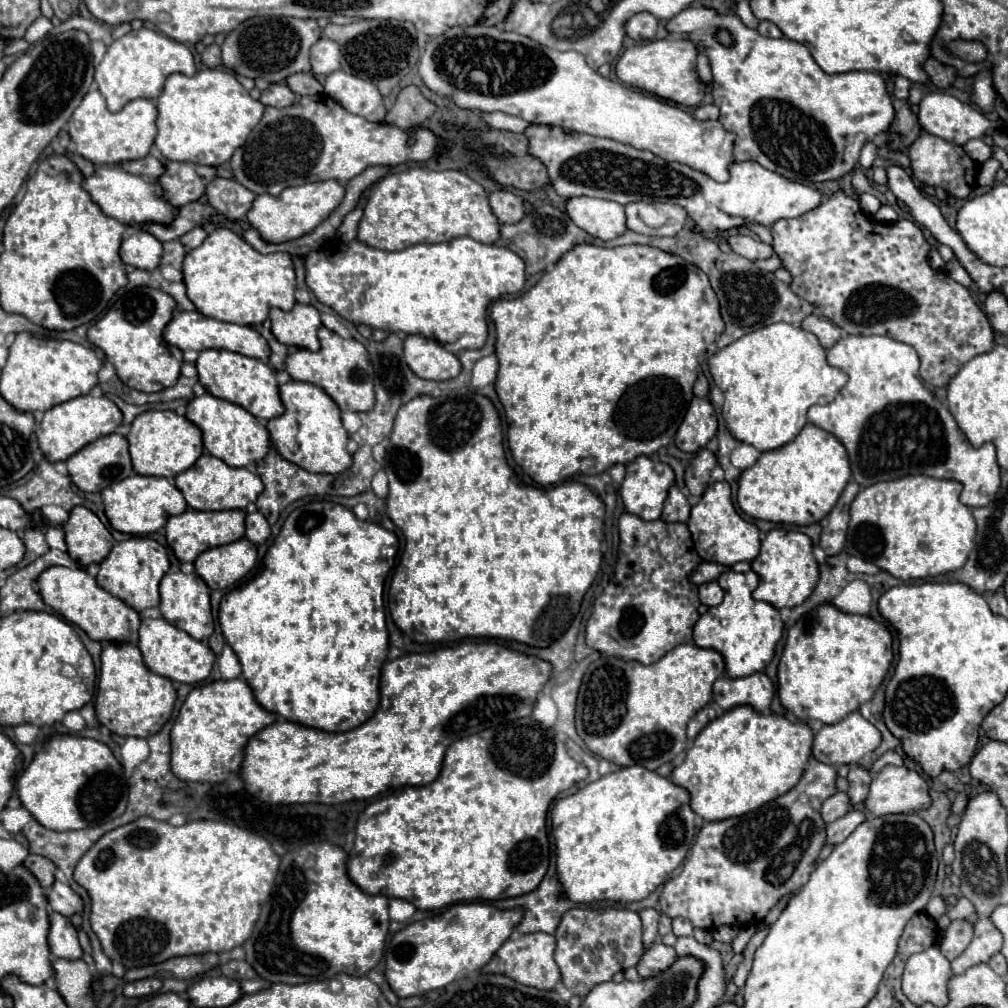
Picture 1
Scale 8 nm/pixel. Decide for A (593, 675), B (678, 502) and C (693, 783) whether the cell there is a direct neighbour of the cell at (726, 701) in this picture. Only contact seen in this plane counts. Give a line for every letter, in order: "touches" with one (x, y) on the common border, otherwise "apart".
A: touches (712, 687)
B: apart
C: touches (751, 707)

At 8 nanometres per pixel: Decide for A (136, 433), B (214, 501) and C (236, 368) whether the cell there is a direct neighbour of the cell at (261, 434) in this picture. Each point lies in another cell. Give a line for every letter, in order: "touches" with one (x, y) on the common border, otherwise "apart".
A: touches (199, 429)
B: touches (226, 463)
C: touches (234, 403)

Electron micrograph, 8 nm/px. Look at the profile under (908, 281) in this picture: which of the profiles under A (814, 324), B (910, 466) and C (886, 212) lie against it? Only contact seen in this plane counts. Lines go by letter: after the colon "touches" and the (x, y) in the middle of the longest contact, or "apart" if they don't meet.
A: touches (831, 321)
B: touches (903, 343)
C: touches (886, 223)

